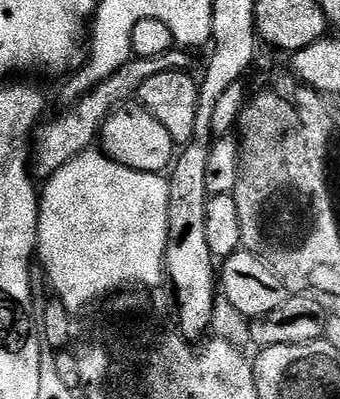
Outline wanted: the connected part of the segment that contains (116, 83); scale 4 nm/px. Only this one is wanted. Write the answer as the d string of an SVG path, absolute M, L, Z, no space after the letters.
M174 49L163 53L163 57L151 57L150 59L130 59L119 73L103 80L95 89L91 89L83 98L72 104L70 111L62 113L58 119L42 122L38 126L31 139L31 171L38 180L50 179L67 161L79 157L84 151L90 150L98 142L101 127L107 121L107 117L116 111L118 107L128 104L136 96L139 85L147 81L147 77L155 77L155 73L164 71L189 71L192 68L193 59L188 50Z

